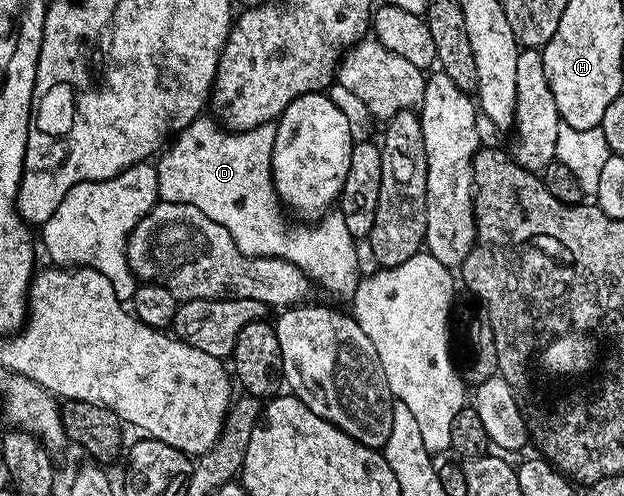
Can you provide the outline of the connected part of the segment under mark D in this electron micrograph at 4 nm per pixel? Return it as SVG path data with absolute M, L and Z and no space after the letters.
M206 117L192 120L161 151L156 162L159 199L188 202L200 208L208 220L216 220L216 224L226 229L244 256L283 258L300 267L315 283L322 282L328 293L345 300L354 297L360 279L356 239L344 225L344 216L330 212L313 224L289 226L286 223L287 211L274 187L274 126L267 124L231 132L213 117Z

